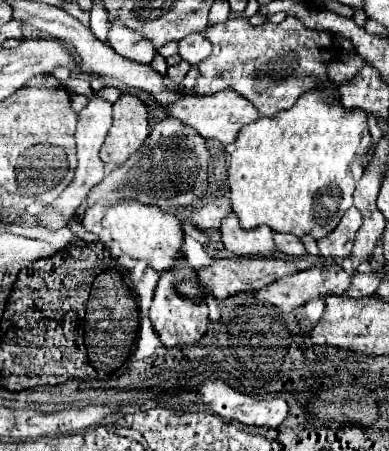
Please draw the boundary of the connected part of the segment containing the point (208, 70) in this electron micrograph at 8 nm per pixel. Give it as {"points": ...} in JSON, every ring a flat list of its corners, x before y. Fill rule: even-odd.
{"points":[[288,16,282,24,266,22,262,26,252,26,244,18,232,18,224,24,210,26,204,36,212,42,214,50,198,64,200,78,194,94,214,94,230,88,248,98,260,116,272,116,292,108,308,88,320,84,320,80,326,84,326,66,336,56,332,34,310,30,294,16]]}

